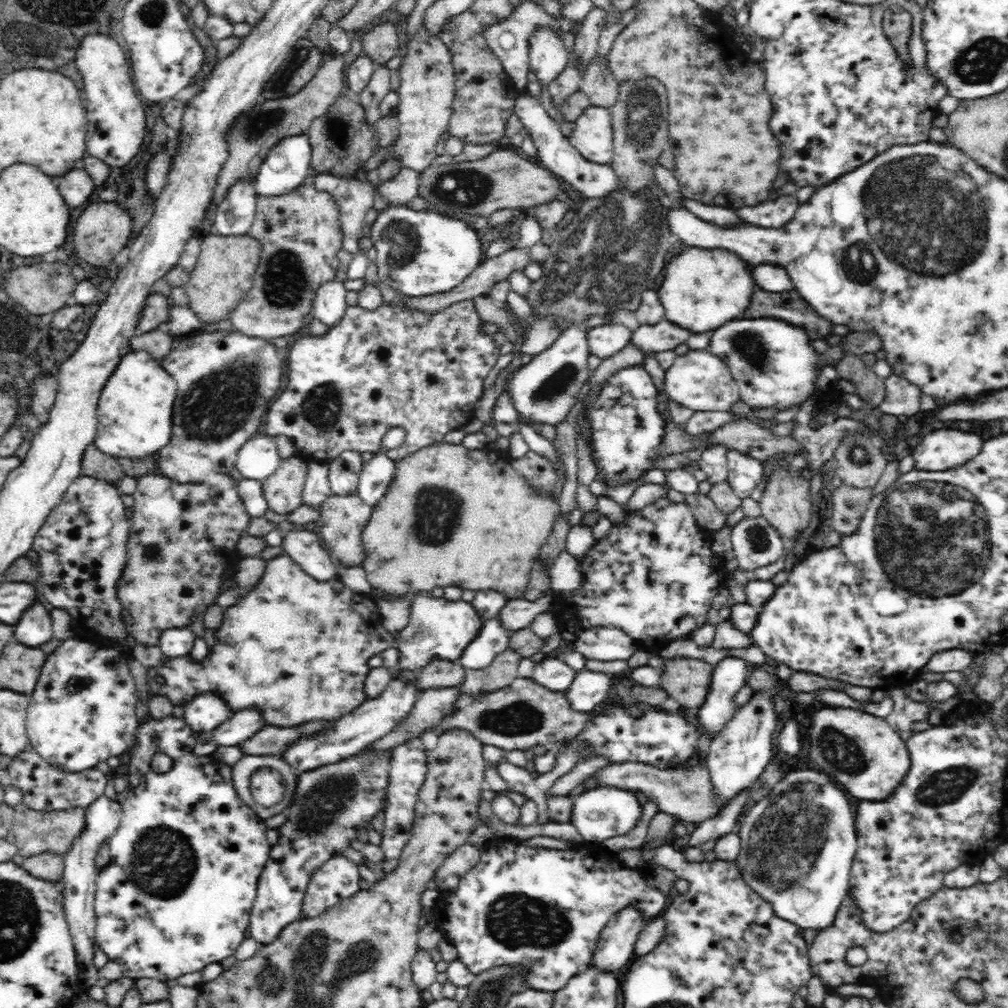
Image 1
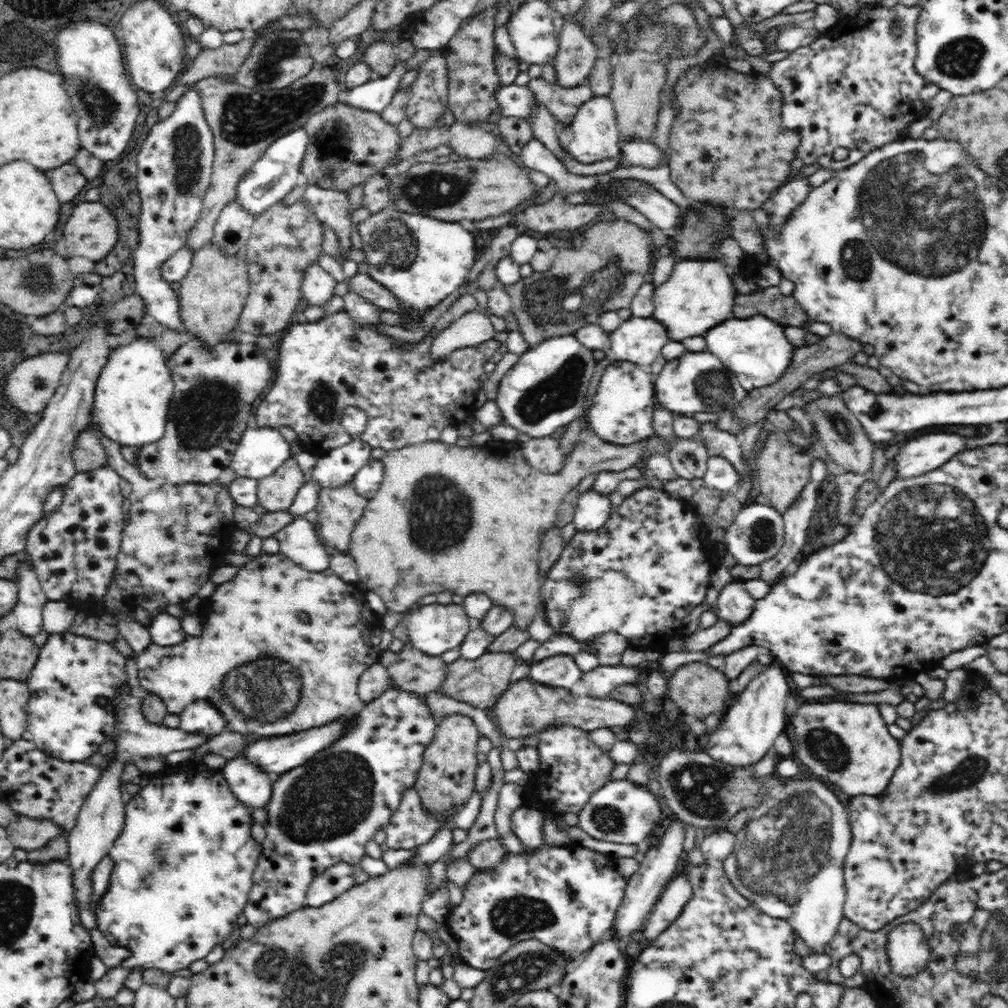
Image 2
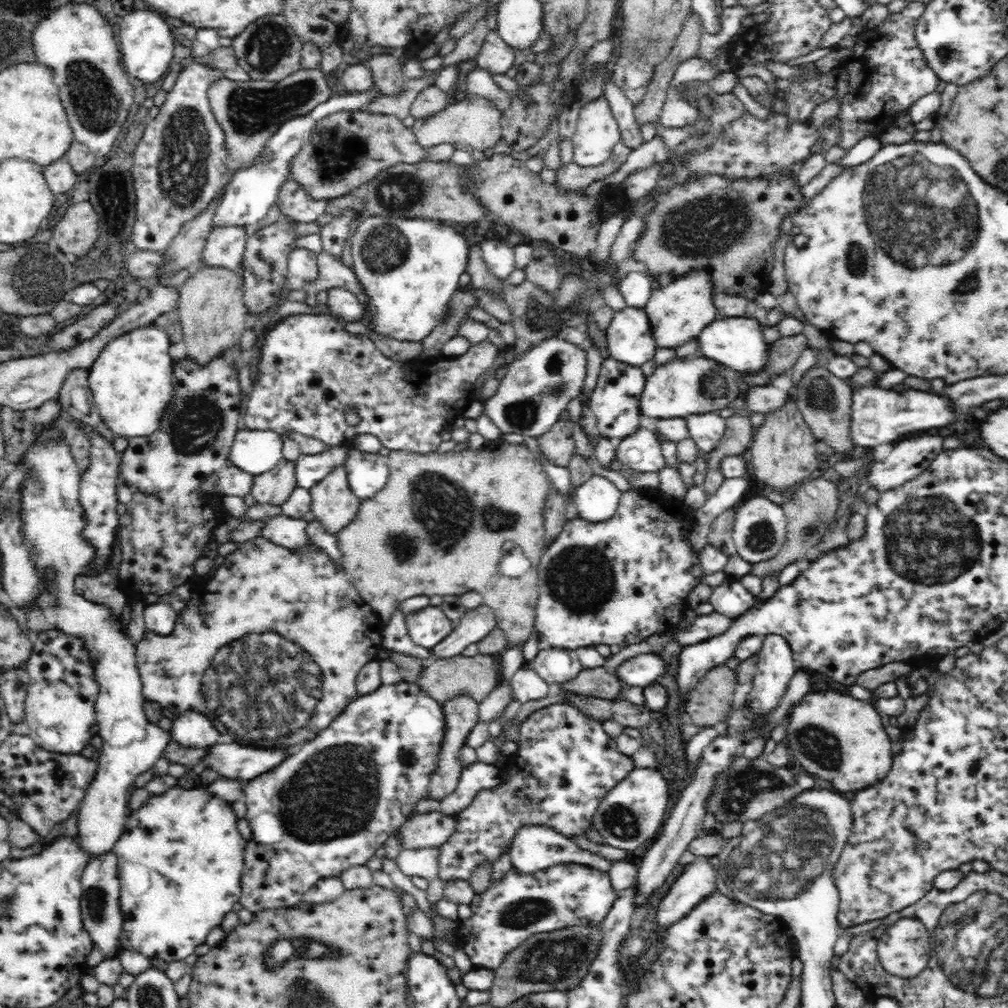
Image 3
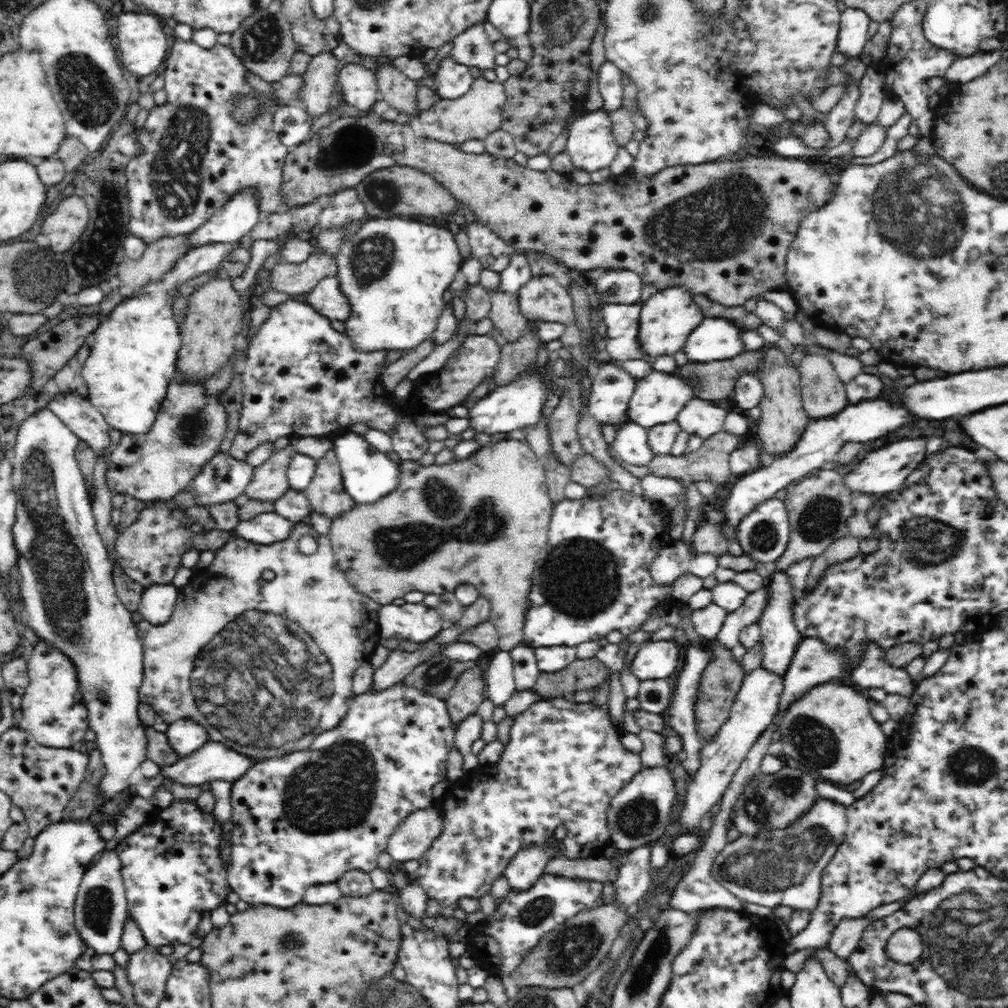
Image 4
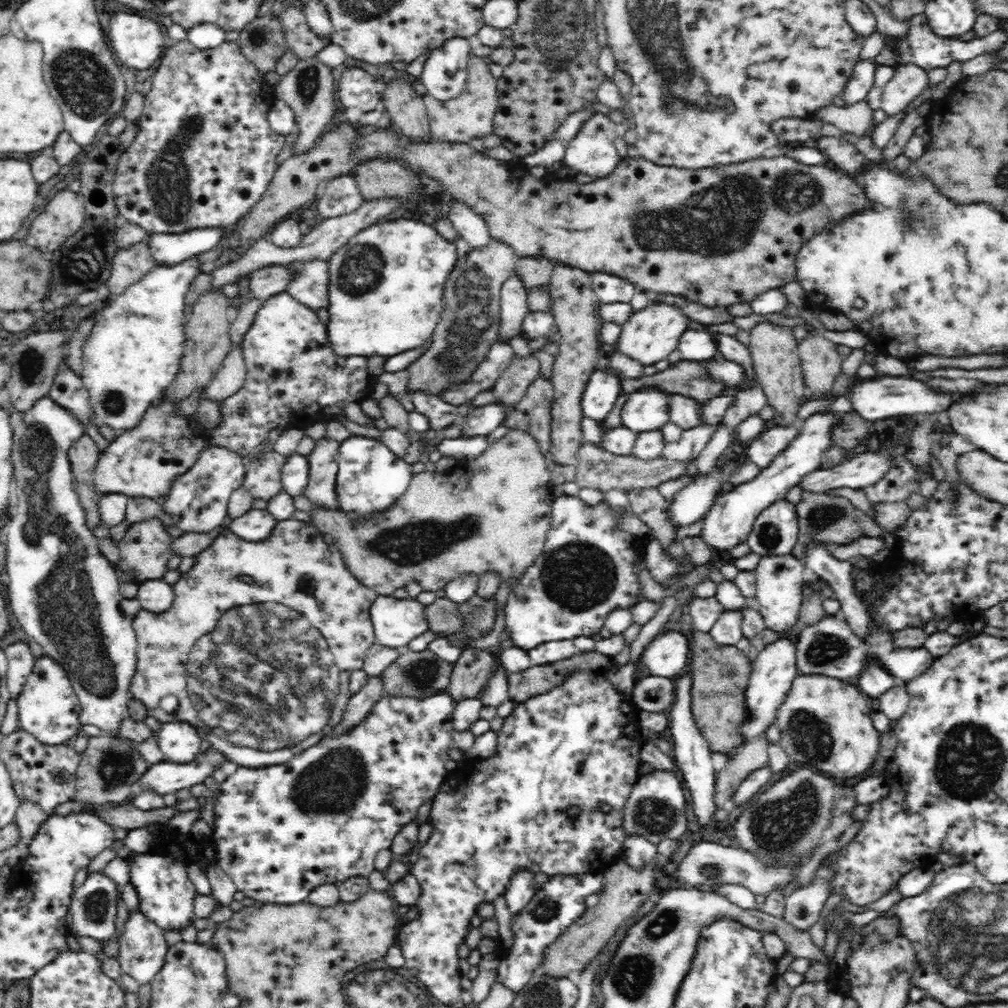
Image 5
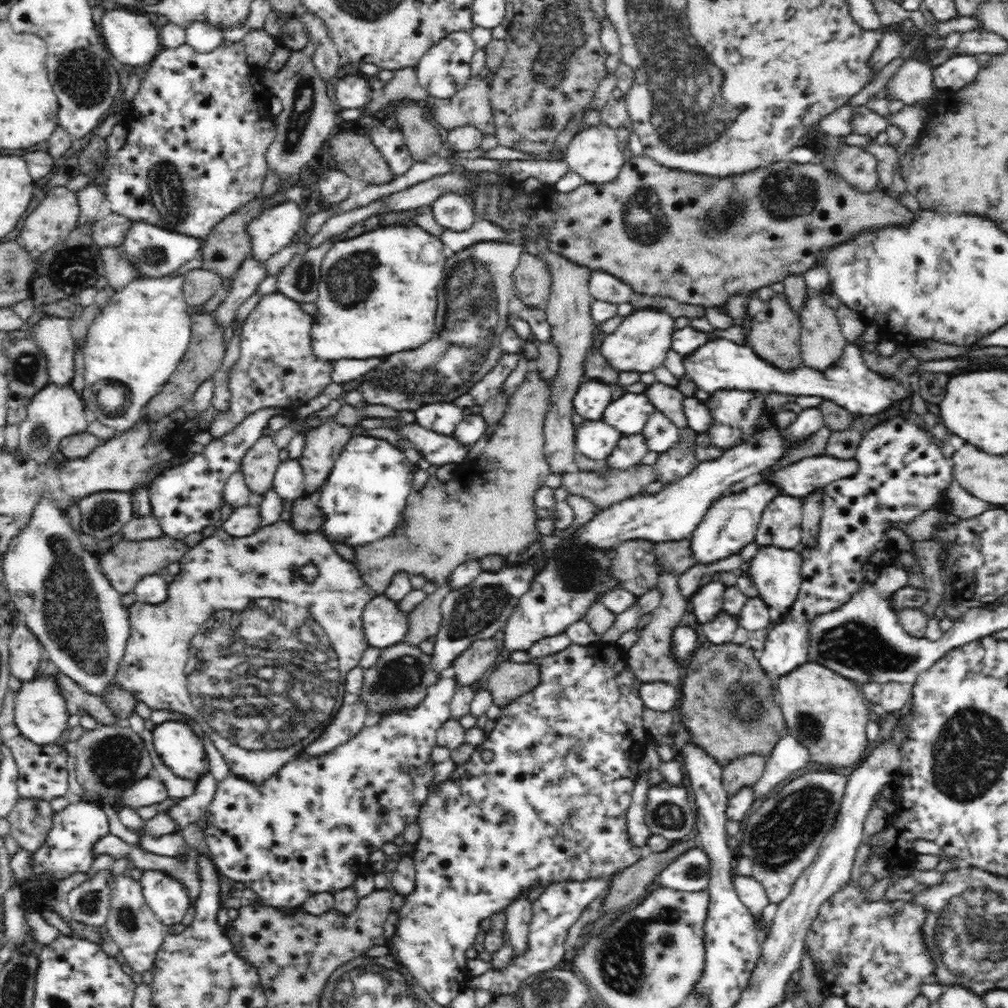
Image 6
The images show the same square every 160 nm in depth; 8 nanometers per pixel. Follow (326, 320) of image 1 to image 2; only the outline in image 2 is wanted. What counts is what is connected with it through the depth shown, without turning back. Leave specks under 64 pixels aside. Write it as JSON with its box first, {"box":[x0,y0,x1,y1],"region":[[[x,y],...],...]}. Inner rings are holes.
{"box":[301,262,336,306],"region":[[[316,262],[304,270],[301,292],[308,304],[322,306],[335,296],[336,284],[336,280]]]}

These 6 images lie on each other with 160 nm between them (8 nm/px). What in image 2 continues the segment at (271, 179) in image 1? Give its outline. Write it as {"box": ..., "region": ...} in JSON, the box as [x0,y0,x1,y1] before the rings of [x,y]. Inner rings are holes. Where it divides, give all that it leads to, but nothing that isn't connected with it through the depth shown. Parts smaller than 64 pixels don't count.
{"box":[235,131,309,216],"region":[[[304,131],[292,132],[287,137],[278,137],[264,154],[238,179],[235,188],[235,203],[250,216],[262,216],[270,206],[283,201],[284,197],[296,186],[301,174],[302,162],[309,137]]]}

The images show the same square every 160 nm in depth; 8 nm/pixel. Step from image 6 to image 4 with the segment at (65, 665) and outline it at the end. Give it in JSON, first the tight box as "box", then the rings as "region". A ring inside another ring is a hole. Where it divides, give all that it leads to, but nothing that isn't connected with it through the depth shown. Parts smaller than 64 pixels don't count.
{"box":[10,408,147,811],"region":[[[42,408],[38,410],[36,414],[28,416],[20,426],[16,434],[16,446],[14,446],[10,458],[13,466],[12,471],[12,483],[14,486],[14,493],[17,494],[17,512],[15,514],[15,521],[12,525],[13,543],[18,553],[16,560],[16,569],[20,574],[20,604],[22,604],[22,610],[24,610],[24,616],[26,616],[26,626],[36,634],[41,640],[48,644],[50,647],[55,648],[58,652],[61,652],[64,656],[67,656],[72,662],[73,667],[76,669],[76,680],[78,690],[81,696],[82,703],[84,703],[87,711],[87,721],[89,728],[96,734],[96,744],[102,753],[102,761],[104,761],[104,777],[100,782],[100,789],[102,789],[102,795],[106,797],[104,804],[98,806],[100,811],[108,811],[106,806],[115,805],[118,796],[128,788],[128,786],[134,781],[138,774],[138,767],[144,760],[147,760],[147,754],[145,751],[145,727],[141,724],[138,716],[138,706],[141,704],[139,700],[139,688],[143,679],[143,646],[140,641],[139,632],[136,624],[132,621],[131,610],[126,608],[126,605],[118,598],[116,592],[116,585],[114,585],[114,568],[115,560],[112,559],[107,549],[107,545],[103,543],[103,539],[96,528],[95,516],[92,510],[92,500],[90,494],[87,493],[84,476],[80,470],[79,464],[75,458],[75,451],[78,447],[81,439],[72,430],[64,424],[62,420],[50,408]]]}

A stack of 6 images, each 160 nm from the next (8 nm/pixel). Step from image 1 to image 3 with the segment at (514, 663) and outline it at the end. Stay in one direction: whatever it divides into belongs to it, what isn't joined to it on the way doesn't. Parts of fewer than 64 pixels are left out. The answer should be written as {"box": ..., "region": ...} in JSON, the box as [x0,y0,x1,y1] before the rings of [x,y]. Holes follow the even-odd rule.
{"box":[415,652,499,703],"region":[[[479,652],[476,656],[468,658],[460,654],[430,661],[424,670],[419,672],[415,678],[415,683],[421,686],[422,690],[425,690],[431,698],[441,703],[460,696],[460,693],[464,691],[480,703],[498,686],[498,676],[499,669],[495,659],[491,655],[484,655]]]}

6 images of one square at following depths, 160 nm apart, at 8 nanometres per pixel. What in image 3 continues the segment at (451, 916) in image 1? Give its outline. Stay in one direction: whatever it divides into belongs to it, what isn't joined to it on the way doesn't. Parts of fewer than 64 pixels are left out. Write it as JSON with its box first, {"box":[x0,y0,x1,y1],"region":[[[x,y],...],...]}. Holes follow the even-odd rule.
{"box":[454,864,618,972],"region":[[[557,864],[540,870],[536,874],[526,876],[516,875],[513,868],[500,882],[491,883],[488,891],[482,897],[476,894],[470,904],[473,916],[466,921],[458,920],[459,926],[454,930],[457,942],[470,957],[474,968],[489,969],[494,972],[501,968],[508,954],[533,935],[542,932],[554,932],[566,926],[580,923],[600,924],[612,908],[618,893],[614,893],[608,872],[604,872],[582,864]]]}

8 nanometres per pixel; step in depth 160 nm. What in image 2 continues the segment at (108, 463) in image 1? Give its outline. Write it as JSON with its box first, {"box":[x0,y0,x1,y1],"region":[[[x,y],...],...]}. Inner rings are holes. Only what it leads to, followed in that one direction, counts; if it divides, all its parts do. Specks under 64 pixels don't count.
{"box":[72,430,108,473],"region":[[[90,430],[80,432],[76,436],[72,448],[72,461],[76,473],[84,473],[91,468],[96,468],[97,465],[108,463],[102,443]]]}

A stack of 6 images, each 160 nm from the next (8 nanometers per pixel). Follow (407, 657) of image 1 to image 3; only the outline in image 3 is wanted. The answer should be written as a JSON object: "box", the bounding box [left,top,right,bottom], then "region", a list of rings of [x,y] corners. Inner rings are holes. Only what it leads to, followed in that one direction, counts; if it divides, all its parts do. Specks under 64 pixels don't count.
{"box":[405,605,454,649],"region":[[[432,605],[406,613],[405,623],[412,640],[426,649],[436,646],[454,625],[440,607]]]}

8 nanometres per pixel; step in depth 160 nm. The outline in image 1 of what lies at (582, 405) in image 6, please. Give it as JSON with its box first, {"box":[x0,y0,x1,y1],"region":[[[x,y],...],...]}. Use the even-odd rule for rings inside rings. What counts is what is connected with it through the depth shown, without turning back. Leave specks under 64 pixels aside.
{"box":[591,365,666,487],"region":[[[628,365],[609,376],[603,383],[599,394],[592,400],[591,413],[593,423],[593,441],[596,455],[592,457],[596,464],[600,481],[611,487],[622,486],[640,479],[648,471],[654,470],[654,462],[660,457],[658,446],[664,436],[666,422],[656,409],[657,390],[643,365]]]}

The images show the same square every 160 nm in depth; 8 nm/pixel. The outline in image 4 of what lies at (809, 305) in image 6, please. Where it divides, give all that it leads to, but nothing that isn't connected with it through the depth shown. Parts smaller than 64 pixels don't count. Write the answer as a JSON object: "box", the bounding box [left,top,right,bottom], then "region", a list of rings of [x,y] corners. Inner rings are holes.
{"box":[797,354,846,419],"region":[[[803,354],[797,367],[804,411],[810,419],[836,416],[846,408],[845,385],[826,356]]]}

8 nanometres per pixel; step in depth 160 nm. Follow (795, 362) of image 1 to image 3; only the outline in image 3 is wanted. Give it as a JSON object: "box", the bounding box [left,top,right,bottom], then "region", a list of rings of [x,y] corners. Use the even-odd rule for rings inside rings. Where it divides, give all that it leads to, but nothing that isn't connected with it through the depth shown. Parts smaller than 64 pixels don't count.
{"box":[697,316,769,372],"region":[[[744,316],[722,317],[722,320],[714,319],[700,334],[698,334],[697,355],[732,367],[737,372],[759,371],[765,365],[769,343],[766,342],[763,328],[754,318]]]}

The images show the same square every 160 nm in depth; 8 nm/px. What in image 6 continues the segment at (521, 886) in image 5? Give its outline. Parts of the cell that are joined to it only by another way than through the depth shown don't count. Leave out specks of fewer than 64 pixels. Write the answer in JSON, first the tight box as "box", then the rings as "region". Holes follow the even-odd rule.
{"box":[503,896,533,957],"region":[[[522,896],[503,911],[507,919],[505,929],[508,934],[508,942],[516,957],[523,956],[530,950],[528,934],[533,916],[531,904],[527,896]]]}

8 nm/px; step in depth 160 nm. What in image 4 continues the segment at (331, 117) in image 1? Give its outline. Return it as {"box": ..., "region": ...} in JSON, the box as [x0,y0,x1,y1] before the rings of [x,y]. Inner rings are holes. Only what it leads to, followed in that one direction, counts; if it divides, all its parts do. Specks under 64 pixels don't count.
{"box":[279,113,839,307],"region":[[[368,113],[362,117],[346,116],[332,121],[328,126],[319,130],[309,141],[304,141],[298,146],[291,148],[286,155],[284,166],[282,167],[282,182],[279,186],[279,198],[284,207],[298,207],[308,203],[316,202],[316,198],[321,195],[331,195],[333,192],[355,187],[368,173],[378,169],[394,166],[412,167],[421,170],[424,174],[429,174],[434,180],[440,183],[456,201],[462,206],[466,206],[478,221],[488,225],[510,248],[517,253],[540,252],[544,255],[556,258],[558,262],[570,269],[592,270],[592,274],[597,274],[603,270],[612,269],[613,271],[632,271],[637,274],[644,285],[652,284],[658,291],[666,288],[683,288],[684,291],[692,295],[704,295],[708,300],[717,302],[722,306],[736,307],[743,306],[750,298],[757,299],[763,292],[772,289],[784,289],[788,282],[787,256],[791,251],[792,242],[796,238],[800,224],[812,213],[820,211],[823,206],[830,203],[839,188],[838,175],[824,171],[824,168],[816,164],[808,164],[808,160],[797,158],[781,157],[768,151],[747,153],[734,160],[720,160],[698,165],[684,165],[678,167],[668,167],[655,172],[649,177],[640,177],[634,170],[621,175],[612,175],[607,181],[601,184],[578,184],[570,179],[569,174],[561,175],[555,170],[544,172],[532,170],[525,164],[518,165],[513,159],[505,157],[498,158],[490,153],[472,154],[466,152],[462,146],[445,143],[436,139],[430,139],[421,134],[417,126],[413,123],[406,123],[402,120],[388,121],[382,119],[379,113]]]}

